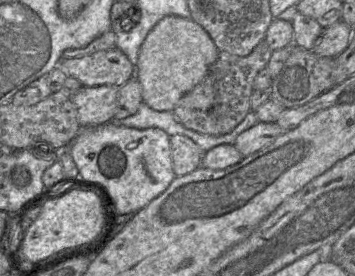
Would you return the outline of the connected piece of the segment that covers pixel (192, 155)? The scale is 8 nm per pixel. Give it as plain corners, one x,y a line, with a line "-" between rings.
182,135
170,137
173,170
176,177
187,175
200,167
201,148
190,138

